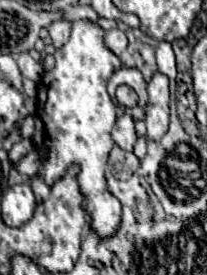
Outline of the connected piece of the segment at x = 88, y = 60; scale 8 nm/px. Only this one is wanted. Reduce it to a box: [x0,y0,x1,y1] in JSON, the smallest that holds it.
[32,19,122,237]

